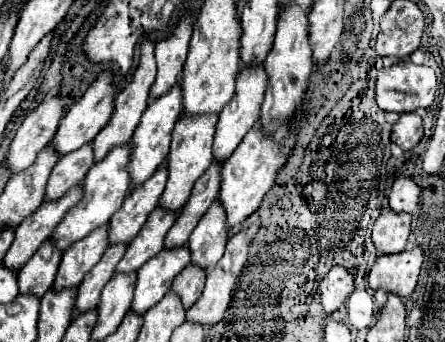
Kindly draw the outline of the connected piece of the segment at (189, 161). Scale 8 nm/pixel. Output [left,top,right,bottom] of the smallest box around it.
[158,118,218,212]

